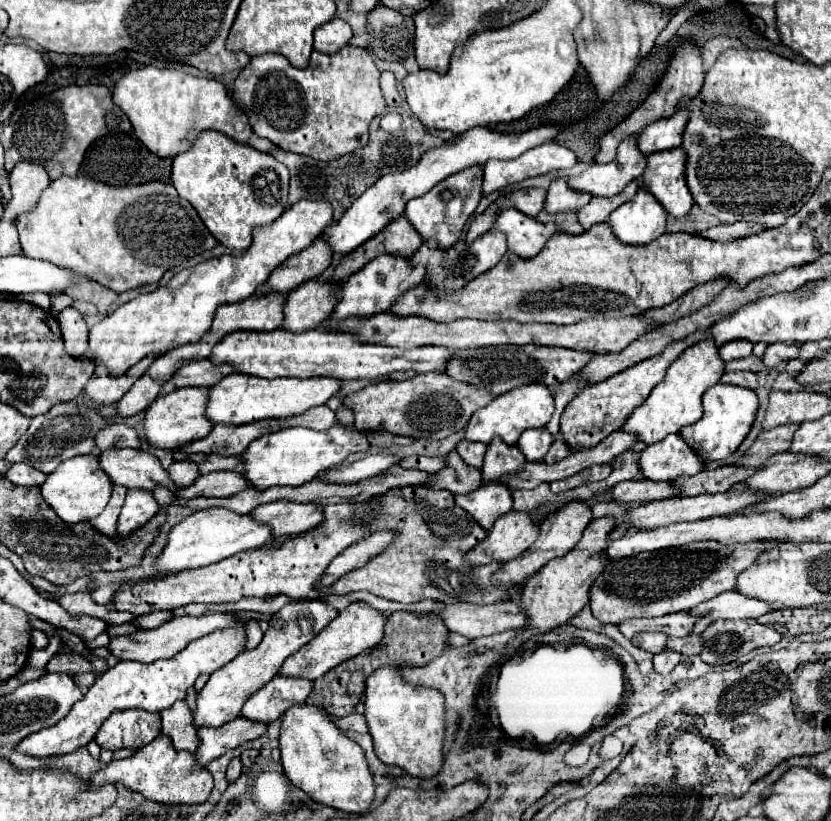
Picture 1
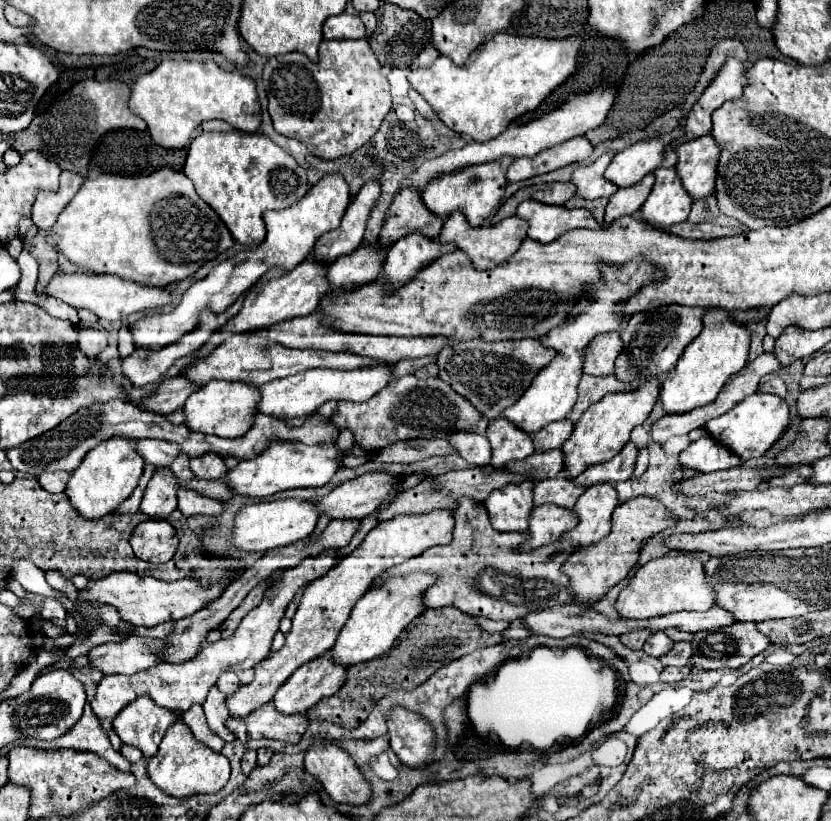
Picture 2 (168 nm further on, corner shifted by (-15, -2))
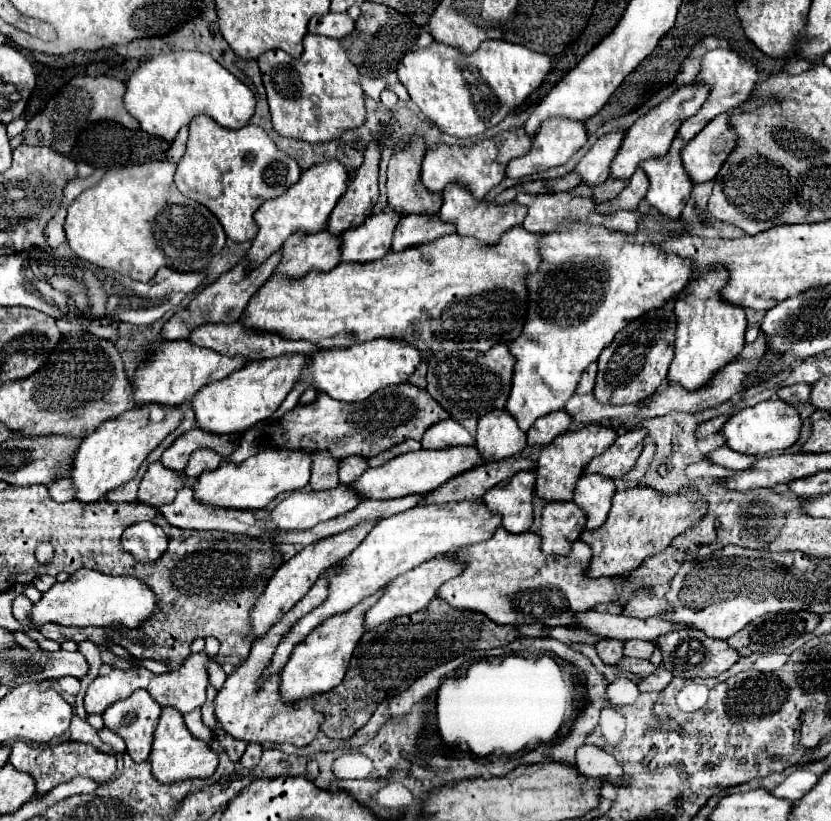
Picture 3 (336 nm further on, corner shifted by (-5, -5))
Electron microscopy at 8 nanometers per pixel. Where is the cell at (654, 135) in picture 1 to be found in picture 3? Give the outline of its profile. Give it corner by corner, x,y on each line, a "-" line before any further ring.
718,48
718,50
706,52
704,62
702,62
702,70
700,70
700,74
698,74
698,80
700,80
702,84
708,84
708,86
710,86
708,100
702,104
702,108
698,110
698,114
694,114
692,118
688,118
688,120
680,126
680,134
678,134
678,136
682,136
684,140
692,140
712,118
716,118
716,116
722,114
722,112
732,110
734,106
740,106
740,104
752,94
752,90
754,90
758,78
760,78
758,64
752,62
750,58
738,56
738,52
726,50
726,48

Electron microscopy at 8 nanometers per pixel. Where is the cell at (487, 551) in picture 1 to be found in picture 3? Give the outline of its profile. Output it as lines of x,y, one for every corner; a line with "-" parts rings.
548,502
542,512
542,526
540,526
540,536
542,536
542,552
544,554
570,554
572,542
576,542
586,526
586,514
582,508
578,508
574,502

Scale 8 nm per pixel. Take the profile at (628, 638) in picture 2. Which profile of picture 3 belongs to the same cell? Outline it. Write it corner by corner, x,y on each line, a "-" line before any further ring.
600,640
596,644
596,652
604,664
618,664
622,658
622,642
618,640

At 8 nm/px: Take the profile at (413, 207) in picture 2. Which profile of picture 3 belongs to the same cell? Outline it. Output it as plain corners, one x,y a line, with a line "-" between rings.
414,134
410,138
410,144
402,150
396,150
390,158
390,164
388,164
388,206
402,212
402,214
412,214
412,212
438,212
440,206
442,206
442,194
434,194
430,190
426,190
426,186
422,184
422,178
420,178
420,168
422,168
422,158
424,158
424,150
426,150
426,144
424,144
424,138
420,134

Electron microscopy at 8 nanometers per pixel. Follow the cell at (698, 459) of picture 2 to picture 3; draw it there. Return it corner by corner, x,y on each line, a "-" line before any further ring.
722,446
722,448
714,450
714,452
710,452
708,458
710,458
710,462
720,464
720,466
730,468
730,470
746,470
746,468
750,468
758,460
756,456
748,456
748,454
742,454
742,452
734,452
728,446

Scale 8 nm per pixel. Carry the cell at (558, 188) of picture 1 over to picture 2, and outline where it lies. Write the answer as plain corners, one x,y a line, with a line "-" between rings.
606,153
600,159
596,159
590,167
578,167
572,173
572,183
576,185
576,197
600,199
600,197
610,197
618,191
614,183
604,181
604,169
608,167
612,157
614,157
612,153

